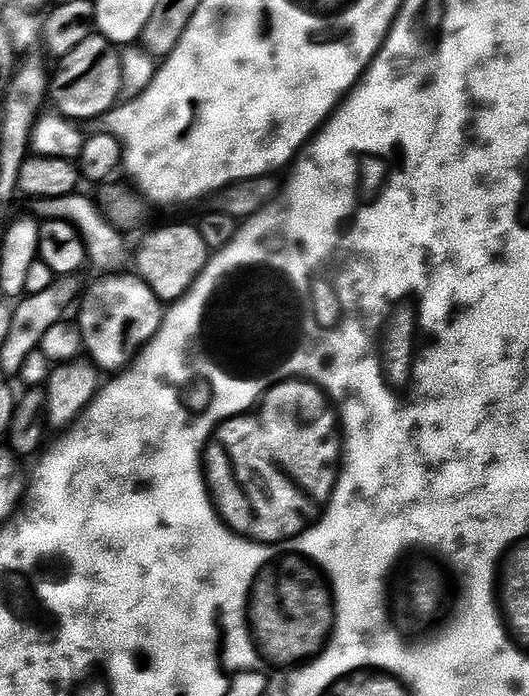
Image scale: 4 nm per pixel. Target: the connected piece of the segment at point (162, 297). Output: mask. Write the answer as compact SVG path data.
M195 223L192 224L168 224L165 228L156 228L144 241L140 244L140 249L135 249L134 264L136 260L135 275L139 276L142 282L146 282L146 286L150 286L150 290L154 290L154 294L162 302L175 302L181 300L184 295L194 286L194 282L202 274L202 270L208 264L210 259L210 249L206 246L205 240L202 238L199 227Z

